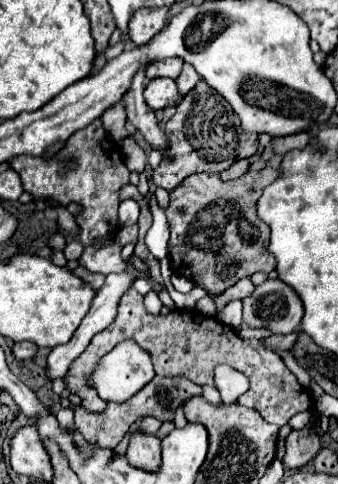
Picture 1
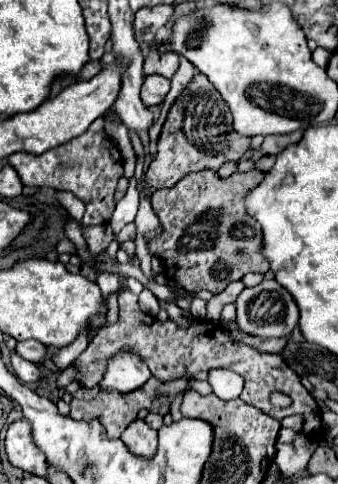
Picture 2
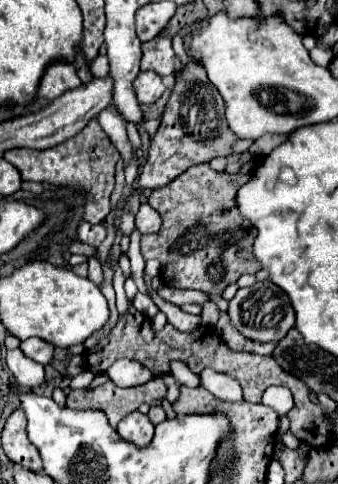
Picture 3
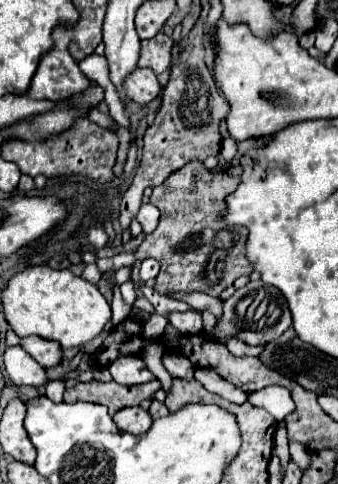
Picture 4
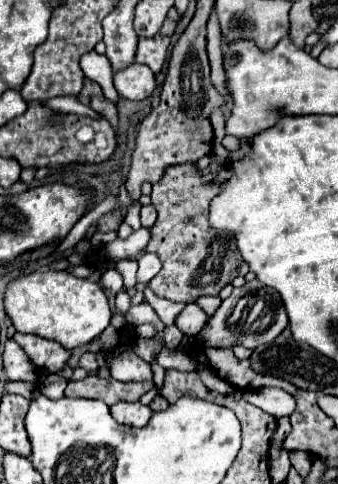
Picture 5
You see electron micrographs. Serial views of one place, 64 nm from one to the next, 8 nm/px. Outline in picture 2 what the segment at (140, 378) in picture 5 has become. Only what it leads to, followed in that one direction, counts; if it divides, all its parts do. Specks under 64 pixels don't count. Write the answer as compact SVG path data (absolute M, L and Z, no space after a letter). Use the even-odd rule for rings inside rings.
M120 350L106 362L106 372L100 380L100 390L128 394L152 378L150 368L134 352Z

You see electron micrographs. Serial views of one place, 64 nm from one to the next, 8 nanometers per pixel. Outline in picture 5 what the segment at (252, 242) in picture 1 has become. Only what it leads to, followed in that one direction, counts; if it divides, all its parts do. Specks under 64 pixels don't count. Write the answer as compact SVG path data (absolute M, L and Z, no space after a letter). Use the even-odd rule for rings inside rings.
M180 164L180 166L168 168L164 178L152 188L152 206L158 210L158 220L156 220L154 228L150 230L152 236L144 250L156 252L162 262L162 270L148 284L160 298L188 304L188 302L194 302L198 296L214 294L214 292L206 292L212 288L218 288L218 294L220 294L220 290L226 284L230 284L236 276L248 274L248 264L242 260L242 256L236 248L236 240L232 240L232 234L216 232L208 224L208 208L210 208L212 198L218 196L218 192L220 192L220 182L204 180L204 176L200 174L196 164Z

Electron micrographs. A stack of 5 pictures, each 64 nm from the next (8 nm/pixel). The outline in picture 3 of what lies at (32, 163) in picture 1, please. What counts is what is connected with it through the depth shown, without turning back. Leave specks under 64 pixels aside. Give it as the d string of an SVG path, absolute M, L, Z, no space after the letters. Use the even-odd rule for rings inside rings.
M90 120L88 128L84 128L74 138L48 148L48 150L28 150L14 148L4 154L4 160L14 164L22 176L22 180L30 182L50 182L56 186L70 186L76 192L86 192L86 210L84 220L90 224L100 224L112 210L110 194L114 190L114 172L120 154L116 146L110 142L106 132L100 128L98 120ZM106 138L106 142L104 142Z

